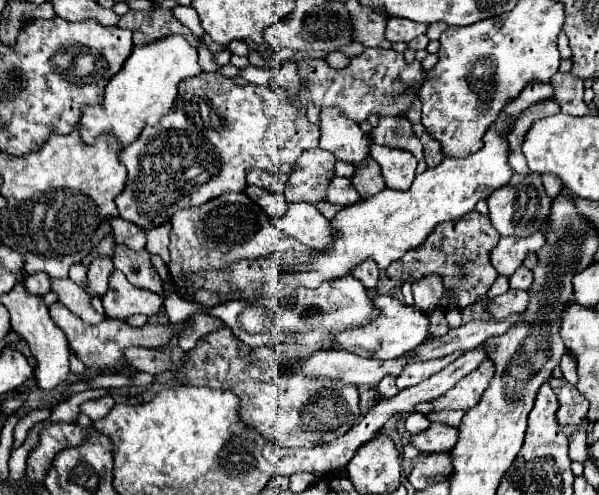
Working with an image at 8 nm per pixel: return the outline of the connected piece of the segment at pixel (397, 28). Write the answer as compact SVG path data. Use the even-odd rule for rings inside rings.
M390 19L386 25L386 39L410 43L414 37L422 35L428 29L426 23L410 23L410 19Z

